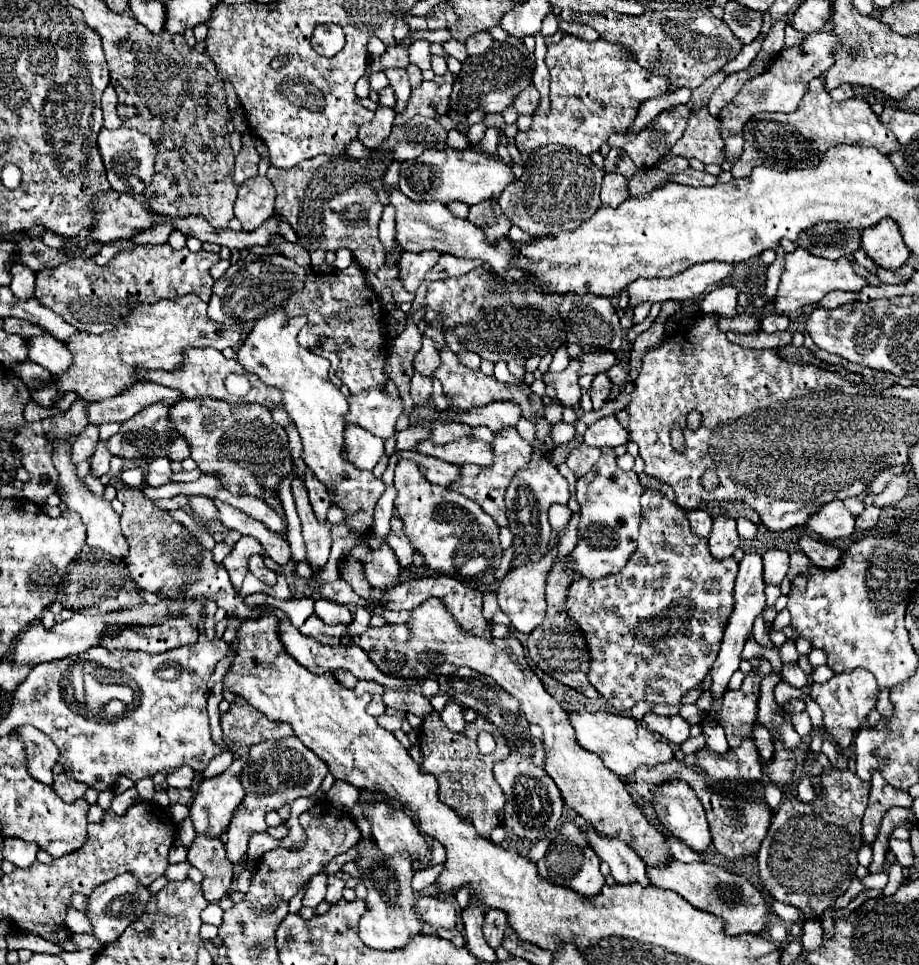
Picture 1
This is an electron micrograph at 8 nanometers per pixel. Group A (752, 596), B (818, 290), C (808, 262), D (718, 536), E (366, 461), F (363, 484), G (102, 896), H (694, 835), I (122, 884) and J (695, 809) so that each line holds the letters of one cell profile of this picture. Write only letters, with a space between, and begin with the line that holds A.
A
B C
D
E
F
G I
H J

